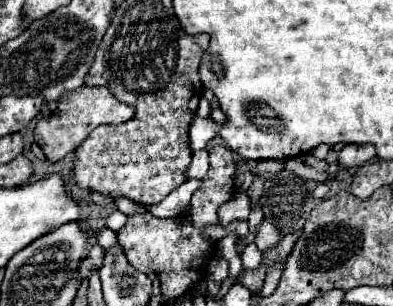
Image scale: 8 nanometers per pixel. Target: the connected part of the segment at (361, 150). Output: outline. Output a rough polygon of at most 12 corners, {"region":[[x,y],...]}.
{"region":[[344,145],[338,171],[374,159],[374,145]]}

